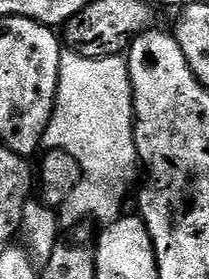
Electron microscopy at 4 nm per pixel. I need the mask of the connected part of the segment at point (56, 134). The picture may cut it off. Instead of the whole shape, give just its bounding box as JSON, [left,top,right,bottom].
[43,51,139,223]

